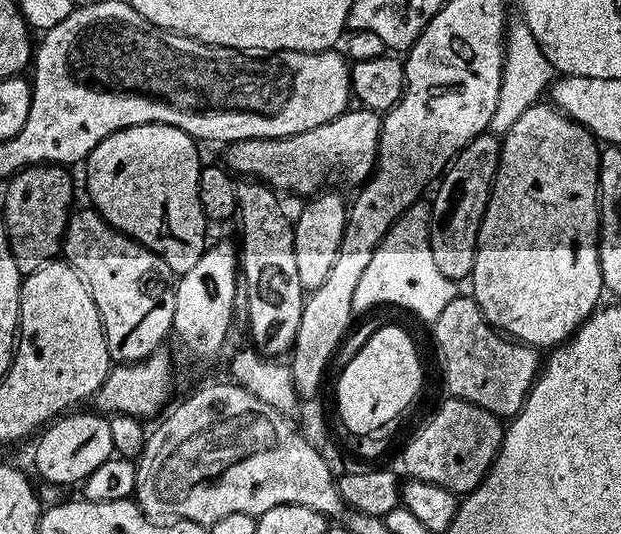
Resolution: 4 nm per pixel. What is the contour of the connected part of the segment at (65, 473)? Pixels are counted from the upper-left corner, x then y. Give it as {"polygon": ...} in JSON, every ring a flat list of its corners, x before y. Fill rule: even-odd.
{"polygon":[[74,413,50,422,38,434,39,442,35,445,36,471,55,485,78,486,115,453,111,422,106,416,103,418,95,413]]}

